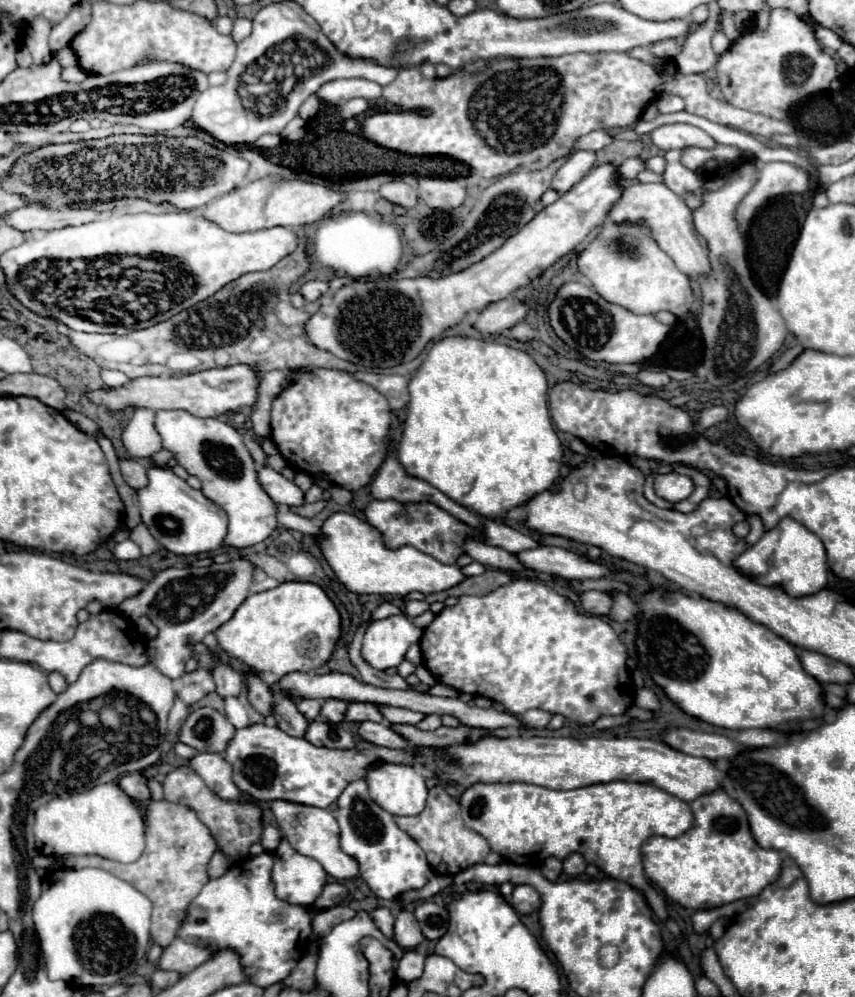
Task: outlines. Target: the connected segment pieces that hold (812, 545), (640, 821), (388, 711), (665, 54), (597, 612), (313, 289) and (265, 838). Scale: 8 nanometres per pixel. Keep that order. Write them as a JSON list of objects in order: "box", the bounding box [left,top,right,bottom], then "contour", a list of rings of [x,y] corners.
[{"box":[734,518,828,596],"contour":[[[782,518],[776,528],[766,530],[764,536],[750,546],[742,556],[736,558],[734,566],[746,574],[748,578],[764,584],[764,586],[782,586],[790,596],[806,596],[820,592],[828,580],[828,564],[826,550],[822,540],[804,528],[794,518]]]},{"box":[460,782,694,921],"contour":[[[478,782],[464,790],[460,806],[464,824],[482,834],[502,858],[538,866],[548,856],[564,860],[572,852],[582,852],[588,862],[596,862],[612,878],[624,880],[641,891],[659,921],[669,918],[662,895],[644,876],[640,846],[650,836],[676,838],[686,832],[694,822],[688,802],[652,784],[638,782],[606,782],[576,790],[550,790],[522,782]]]},{"box":[380,706,424,724],"contour":[[[380,706],[384,718],[390,722],[390,724],[418,724],[424,714],[420,712],[412,712],[412,710],[406,710],[406,708],[392,708],[392,706]]]},{"box":[650,40,680,58],"contour":[[[662,40],[662,42],[650,46],[650,52],[660,58],[674,58],[678,54],[678,50],[680,50],[680,44],[676,40]]]},{"box":[580,592,612,616],"contour":[[[582,592],[580,594],[580,606],[586,614],[594,614],[594,616],[606,616],[610,606],[612,606],[612,598],[606,592]]]},{"box":[300,280,328,302],"contour":[[[312,280],[312,282],[306,282],[302,288],[300,288],[300,294],[306,298],[306,302],[314,302],[318,300],[322,294],[328,292],[328,282],[322,282],[322,280]]]},{"box":[260,826,282,852],"contour":[[[264,826],[262,840],[260,840],[260,844],[264,846],[264,850],[274,852],[274,850],[278,848],[280,840],[282,840],[282,834],[280,834],[280,830],[278,830],[278,828],[274,828],[274,826]]]}]

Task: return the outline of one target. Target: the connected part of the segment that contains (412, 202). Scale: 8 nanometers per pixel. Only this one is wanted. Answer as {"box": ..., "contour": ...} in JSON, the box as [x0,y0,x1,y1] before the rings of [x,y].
{"box":[378,182,418,208],"contour":[[[386,182],[380,186],[378,194],[394,204],[400,204],[404,208],[414,208],[416,206],[416,200],[418,200],[418,192],[406,184],[406,182]]]}

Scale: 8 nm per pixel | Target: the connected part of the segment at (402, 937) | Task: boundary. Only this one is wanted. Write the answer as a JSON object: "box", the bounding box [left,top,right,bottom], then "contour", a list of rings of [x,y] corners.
{"box":[394,908,424,948],"contour":[[[406,908],[400,910],[400,914],[396,916],[394,922],[394,940],[402,946],[402,948],[416,948],[424,936],[422,930],[418,928],[418,920],[414,920],[414,914],[408,912]]]}

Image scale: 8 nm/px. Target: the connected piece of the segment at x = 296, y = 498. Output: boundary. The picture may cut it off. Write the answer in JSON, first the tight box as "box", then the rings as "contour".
{"box":[258,466,304,506],"contour":[[[258,466],[258,482],[278,506],[302,506],[304,492],[270,466]]]}

